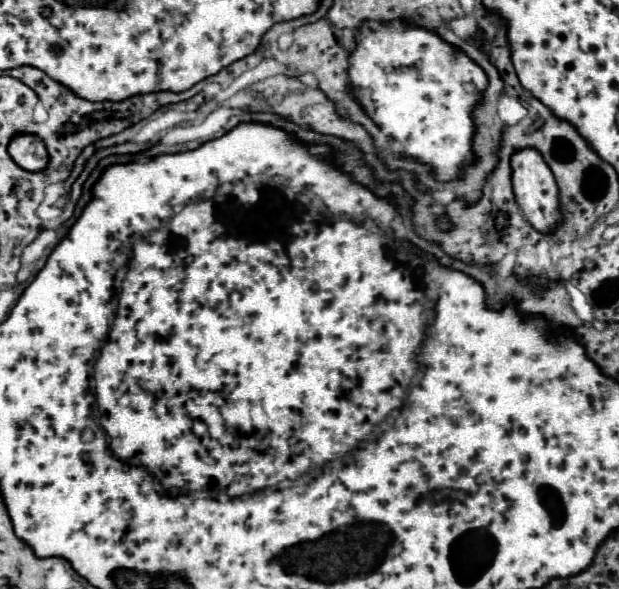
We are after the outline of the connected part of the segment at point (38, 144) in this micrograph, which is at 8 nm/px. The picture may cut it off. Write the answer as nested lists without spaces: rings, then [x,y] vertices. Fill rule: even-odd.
[[[16,134],[8,144],[8,152],[20,168],[30,172],[40,172],[48,164],[46,146],[34,134]]]

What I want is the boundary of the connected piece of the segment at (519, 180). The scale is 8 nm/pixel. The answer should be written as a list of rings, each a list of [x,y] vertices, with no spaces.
[[[522,148],[516,150],[510,158],[510,168],[512,168],[512,188],[516,194],[516,202],[524,214],[524,218],[540,232],[550,232],[562,218],[560,218],[560,208],[558,208],[558,188],[556,180],[548,168],[548,164],[542,160],[542,154],[534,148]]]

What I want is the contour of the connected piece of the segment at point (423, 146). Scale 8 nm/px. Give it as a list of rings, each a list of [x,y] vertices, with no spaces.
[[[380,24],[374,30],[364,26],[350,62],[348,74],[352,96],[364,106],[366,114],[382,128],[382,132],[386,132],[394,142],[400,142],[406,156],[430,164],[436,180],[446,182],[458,178],[460,166],[472,160],[472,110],[482,100],[482,90],[488,84],[482,68],[478,68],[466,54],[448,46],[434,32],[402,24]]]

